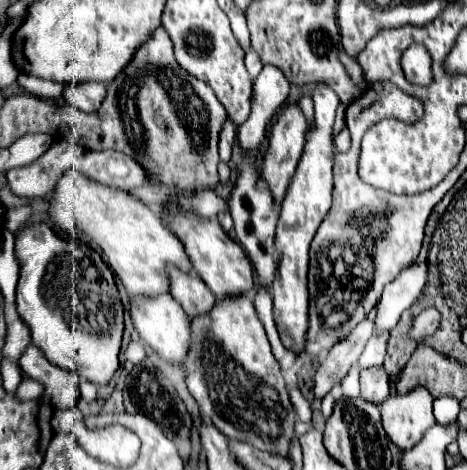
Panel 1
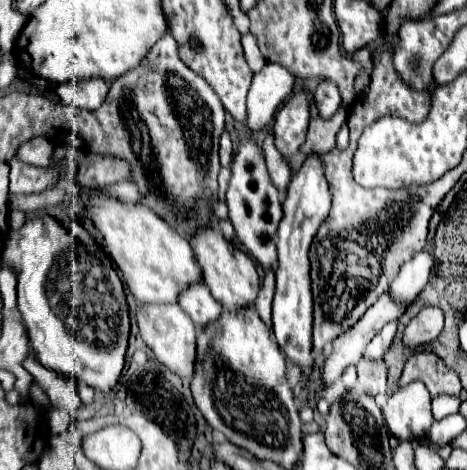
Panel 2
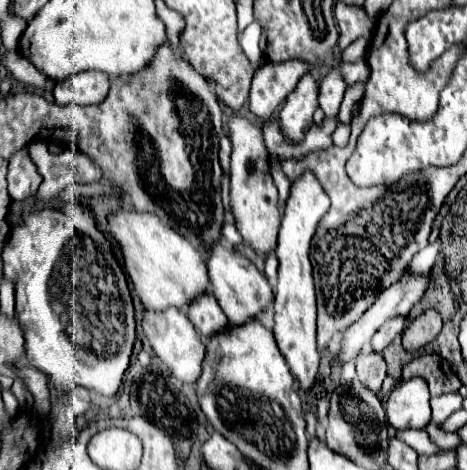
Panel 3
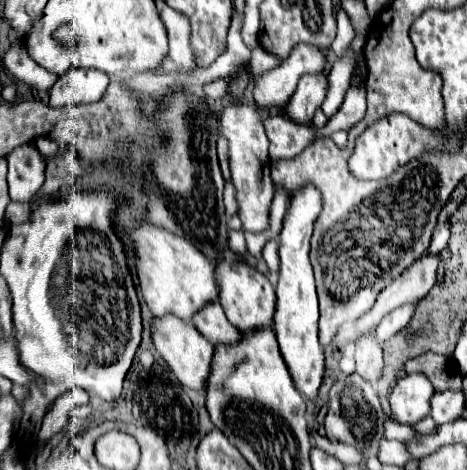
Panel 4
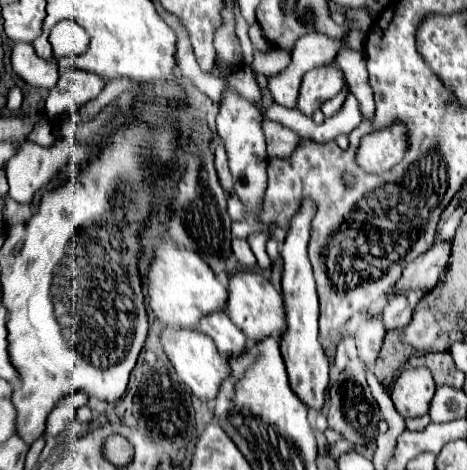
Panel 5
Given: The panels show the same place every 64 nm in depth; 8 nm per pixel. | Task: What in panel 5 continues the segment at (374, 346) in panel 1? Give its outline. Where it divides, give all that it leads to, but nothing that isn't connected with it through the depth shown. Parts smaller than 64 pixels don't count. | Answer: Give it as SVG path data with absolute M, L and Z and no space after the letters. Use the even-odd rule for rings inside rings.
M416 290L416 292L408 292L408 294L400 294L400 296L394 296L390 298L388 306L384 308L382 312L382 322L384 322L384 328L390 332L390 330L396 330L396 328L404 328L410 318L412 318L412 312L418 304L418 300L424 296L426 292L422 290Z

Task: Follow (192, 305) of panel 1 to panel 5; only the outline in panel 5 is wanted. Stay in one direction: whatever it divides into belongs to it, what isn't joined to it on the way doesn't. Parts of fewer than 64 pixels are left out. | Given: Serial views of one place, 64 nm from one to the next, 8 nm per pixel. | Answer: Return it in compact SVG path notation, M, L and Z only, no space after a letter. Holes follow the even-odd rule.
M224 310L212 312L212 316L204 316L204 320L200 320L200 332L210 336L222 354L236 354L246 346L244 332L240 332L230 322Z

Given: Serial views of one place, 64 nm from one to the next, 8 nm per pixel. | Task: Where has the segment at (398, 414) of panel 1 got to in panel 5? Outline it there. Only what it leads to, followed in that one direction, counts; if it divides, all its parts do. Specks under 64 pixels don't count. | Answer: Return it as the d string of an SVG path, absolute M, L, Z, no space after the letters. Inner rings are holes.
M406 368L390 388L392 402L402 418L418 418L428 414L436 384L428 368Z

